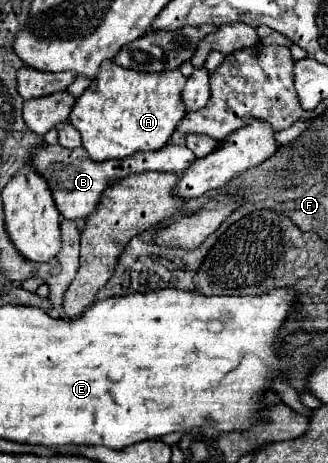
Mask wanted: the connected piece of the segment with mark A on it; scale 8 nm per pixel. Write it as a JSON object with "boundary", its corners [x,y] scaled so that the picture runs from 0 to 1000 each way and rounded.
{"boundary":[[[329,134],[311,143],[305,164],[280,173],[280,181],[256,194],[244,212],[232,212],[207,263],[250,289],[250,315],[268,324],[274,341],[287,350],[317,350],[341,341],[384,341],[415,328],[445,324],[488,324],[500,315],[524,285],[537,281],[537,268],[567,242],[561,216],[555,216],[555,190],[561,190],[567,164],[537,147],[512,156],[415,156],[415,151],[378,151],[348,134]]]}

